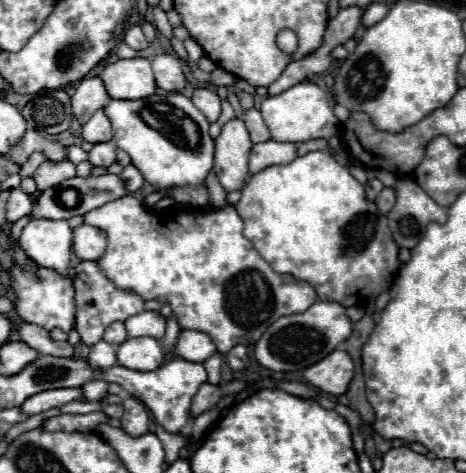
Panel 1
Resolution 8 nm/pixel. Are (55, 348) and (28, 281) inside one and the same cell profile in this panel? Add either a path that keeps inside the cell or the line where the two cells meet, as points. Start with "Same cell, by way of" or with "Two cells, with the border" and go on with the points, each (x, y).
Two cells, with the border (18, 320), (29, 322), (30, 324), (36, 324), (36, 326), (40, 326), (40, 328), (45, 328), (46, 330), (50, 331)

